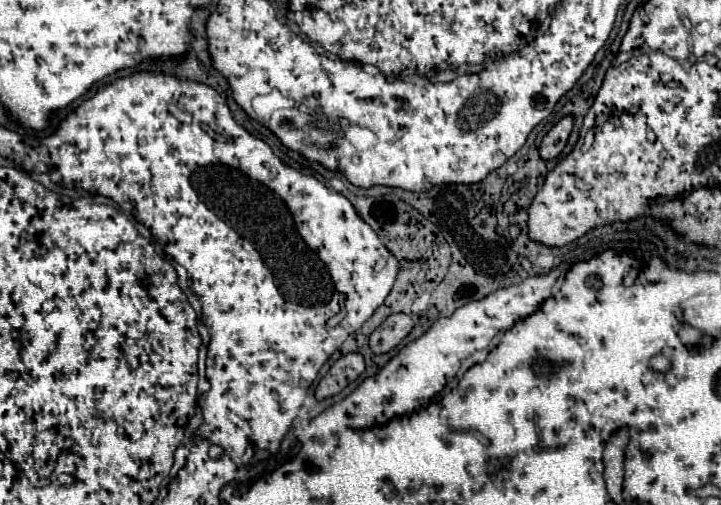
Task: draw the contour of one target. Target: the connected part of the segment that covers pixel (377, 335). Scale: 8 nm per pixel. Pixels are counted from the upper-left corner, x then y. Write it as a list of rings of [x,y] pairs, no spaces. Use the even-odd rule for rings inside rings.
[[[391,314],[379,328],[369,336],[369,346],[375,354],[393,350],[413,328],[413,320],[407,314]]]

